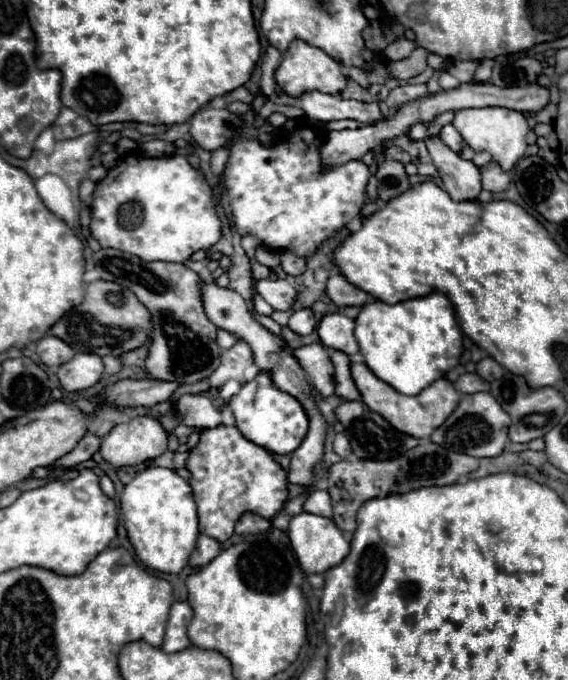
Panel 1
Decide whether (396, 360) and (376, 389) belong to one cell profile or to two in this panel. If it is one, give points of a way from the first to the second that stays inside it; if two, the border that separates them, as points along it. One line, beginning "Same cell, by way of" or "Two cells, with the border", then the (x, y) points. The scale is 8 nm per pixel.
Two cells, with the border (365, 363), (381, 381), (386, 381), (393, 389), (408, 396), (419, 395), (431, 383), (448, 377)

